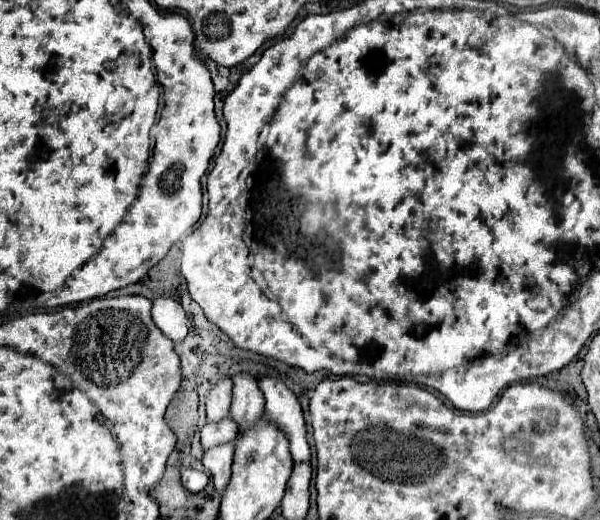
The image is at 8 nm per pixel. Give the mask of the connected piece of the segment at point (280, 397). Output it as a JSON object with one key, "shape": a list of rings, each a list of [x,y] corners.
{"shape":[[[259,377],[259,389],[265,395],[265,417],[273,421],[289,439],[293,463],[309,463],[311,449],[305,439],[305,419],[295,393],[275,377]]]}

